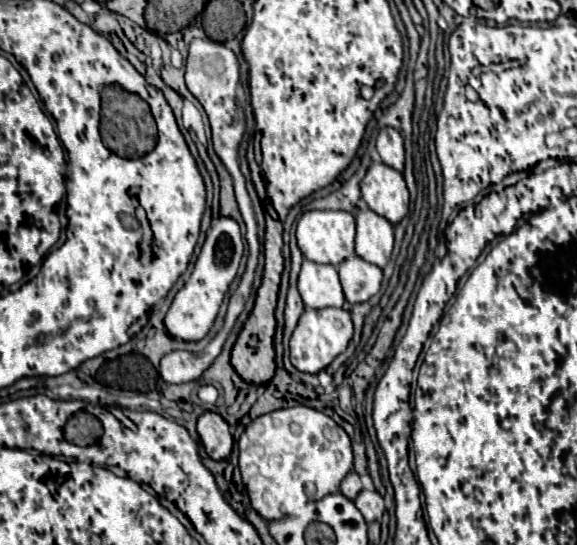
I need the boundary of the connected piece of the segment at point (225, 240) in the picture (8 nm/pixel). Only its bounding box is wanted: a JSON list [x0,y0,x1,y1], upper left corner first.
[164,217,244,343]

